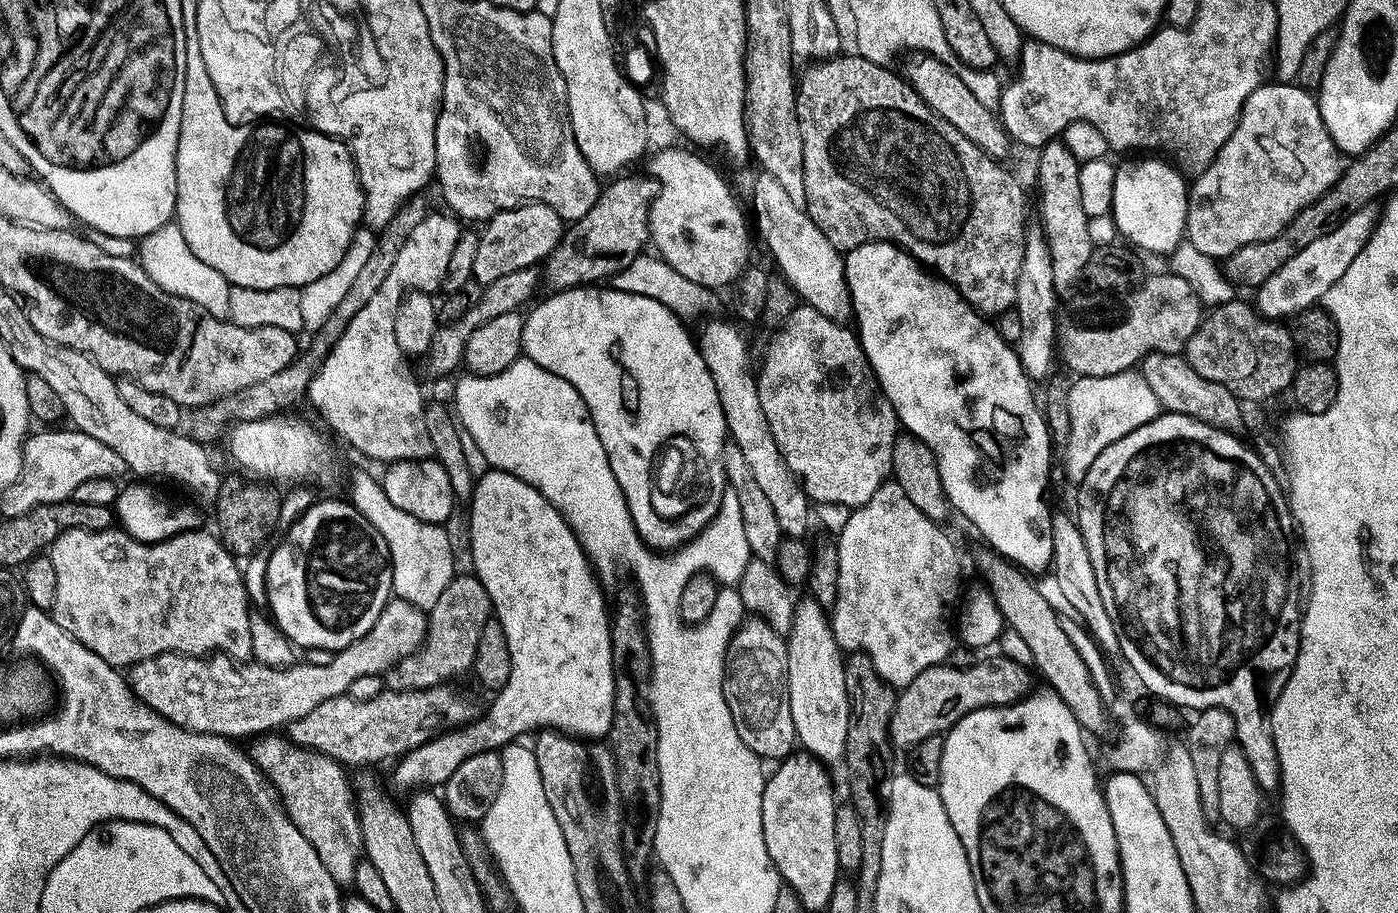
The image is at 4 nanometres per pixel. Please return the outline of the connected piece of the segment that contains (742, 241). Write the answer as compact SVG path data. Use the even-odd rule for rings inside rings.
M668 148L660 152L648 164L647 175L660 186L656 201L652 204L652 235L662 259L673 267L682 278L703 287L720 290L727 284L741 279L749 271L748 259L752 256L752 236L748 233L748 220L732 193L732 188L703 160L692 152L680 148Z

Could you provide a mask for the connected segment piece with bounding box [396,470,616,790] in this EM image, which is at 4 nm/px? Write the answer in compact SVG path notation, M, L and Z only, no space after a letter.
M489 470L479 477L476 481L476 490L472 494L470 507L472 507L472 564L476 567L474 575L489 592L495 619L500 621L502 630L506 630L506 642L510 646L510 654L512 655L510 682L504 687L503 692L495 697L496 705L492 708L492 717L489 720L477 719L471 727L459 733L461 736L457 740L451 740L448 736L437 735L429 740L427 744L422 745L421 748L407 753L397 763L401 763L396 768L396 784L400 788L416 790L421 786L447 785L451 776L462 766L462 762L466 762L470 756L477 756L480 752L495 752L503 749L510 740L510 737L504 731L508 731L512 738L520 738L523 732L528 732L531 728L536 728L535 730L555 730L573 738L583 738L588 742L603 741L612 731L612 723L616 713L616 675L614 674L614 662L612 661L610 604L606 599L606 592L604 596L603 590L600 589L599 582L601 583L601 581L593 569L592 561L584 552L584 547L580 544L576 531L568 525L563 514L534 485L522 482L517 476L511 476L509 472Z

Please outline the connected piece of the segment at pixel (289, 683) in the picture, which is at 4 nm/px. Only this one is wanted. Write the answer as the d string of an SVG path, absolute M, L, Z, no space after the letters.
M366 634L346 650L335 653L332 657L334 666L318 666L318 670L313 664L303 662L297 662L281 670L268 668L259 662L244 662L237 666L229 657L222 655L205 658L168 652L164 656L155 656L153 660L144 660L140 664L132 665L130 683L141 703L174 726L196 732L198 735L218 735L233 742L240 742L243 736L260 738L265 734L287 729L299 720L314 714L318 706L347 697L352 684L358 681L358 678L372 675L372 668L376 668L376 660L380 660L380 656L368 656L368 652L372 652L372 648L368 648L368 640L372 640L371 634Z

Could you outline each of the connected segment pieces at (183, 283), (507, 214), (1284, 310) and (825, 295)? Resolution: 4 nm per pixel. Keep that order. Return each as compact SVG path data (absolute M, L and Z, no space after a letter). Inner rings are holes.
M179 226L158 229L154 234L143 237L140 246L139 263L148 271L154 282L165 286L176 284L175 295L192 300L193 303L202 306L210 314L214 314L214 318L228 319L232 285L228 283L225 276L218 274L218 270L214 270L214 266L206 266L206 262L202 262L202 258L198 258L194 254L194 250L190 250Z
M529 202L521 204L518 208L501 210L497 216L487 221L484 237L478 240L478 258L474 262L474 280L480 286L487 286L495 283L503 275L514 274L515 272L527 273L527 268L532 268L535 264L543 265L556 251L563 245L566 235L566 222L554 211L549 204L539 202Z
M1371 204L1358 210L1358 214L1350 214L1350 218L1346 218L1342 226L1326 234L1326 238L1318 238L1318 242L1306 246L1302 254L1292 258L1278 274L1274 274L1274 278L1270 278L1270 282L1266 282L1258 289L1260 315L1270 320L1284 322L1287 321L1287 316L1295 318L1300 313L1308 311L1309 308L1317 307L1323 296L1328 296L1331 292L1333 295L1339 289L1346 270L1350 270L1358 254L1362 254L1362 250L1370 242L1370 238L1376 232L1376 225L1381 219L1381 205Z
M760 174L756 185L752 188L752 198L752 204L756 207L760 232L768 239L768 248L781 268L779 271L791 284L792 289L796 291L797 297L807 307L818 310L835 324L847 325L853 319L854 313L852 311L852 296L848 293L848 279L844 273L846 260L840 249L835 248L829 242L826 234L822 234L822 230L818 230L818 226L810 219L804 208L796 208L794 202L790 202L790 194L786 194L786 190L782 190L782 182L778 182L778 178Z

